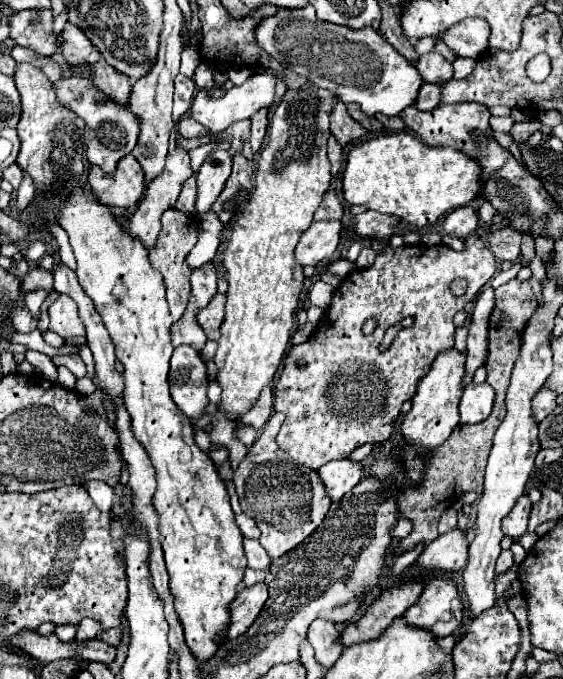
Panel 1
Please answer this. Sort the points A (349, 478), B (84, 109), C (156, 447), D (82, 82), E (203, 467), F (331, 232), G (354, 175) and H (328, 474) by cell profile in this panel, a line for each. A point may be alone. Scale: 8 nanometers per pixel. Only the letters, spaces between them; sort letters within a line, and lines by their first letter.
A H
B D
C E
F
G

